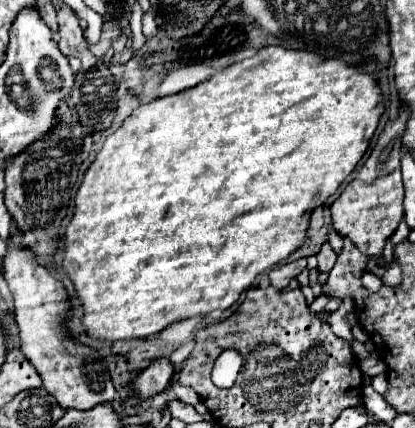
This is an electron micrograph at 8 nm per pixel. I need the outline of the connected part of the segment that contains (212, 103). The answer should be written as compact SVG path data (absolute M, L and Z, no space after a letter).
M269 46L259 50L253 58L241 60L225 70L219 70L209 80L159 98L155 102L139 106L123 126L105 140L105 146L89 166L83 184L77 192L75 216L69 222L65 234L65 260L63 270L73 280L79 298L85 306L83 324L93 338L125 340L125 338L147 338L159 334L163 328L177 320L193 318L197 314L209 314L213 310L227 310L245 288L253 284L257 274L279 264L289 254L299 250L305 242L309 228L309 214L323 206L333 196L339 184L355 170L363 154L367 152L371 138L377 130L379 118L385 110L377 78L369 72L355 68L364 62L362 54L355 54L351 60L326 60L325 56L309 50L295 50L283 46Z

